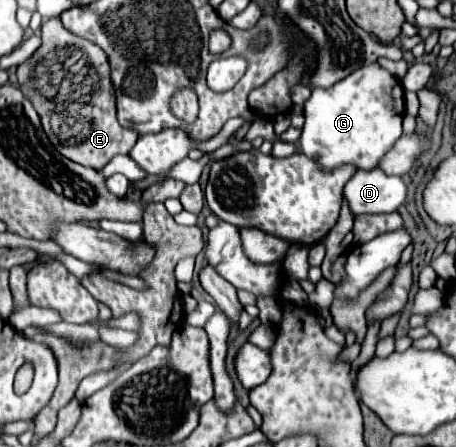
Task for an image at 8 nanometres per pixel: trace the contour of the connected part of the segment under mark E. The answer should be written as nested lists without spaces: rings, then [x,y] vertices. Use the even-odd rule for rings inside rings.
[[[59,18],[47,20],[41,32],[41,48],[17,68],[21,92],[31,100],[51,144],[65,158],[101,170],[113,156],[129,154],[137,142],[137,132],[125,130],[117,122],[107,56],[97,44],[67,32]],[[55,114],[65,116],[59,126],[51,120]]]

